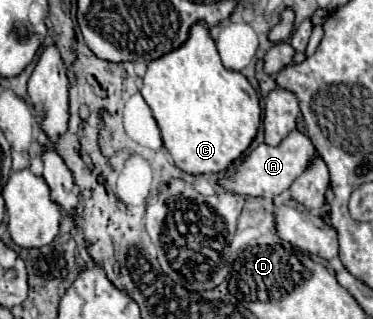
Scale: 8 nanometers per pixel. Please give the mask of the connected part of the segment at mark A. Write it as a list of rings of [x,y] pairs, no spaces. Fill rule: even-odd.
[[[292,130],[278,146],[268,146],[260,144],[252,152],[248,152],[242,162],[234,168],[232,174],[224,174],[218,184],[224,190],[242,194],[242,196],[260,196],[260,198],[274,198],[278,196],[284,188],[288,188],[312,162],[314,158],[314,146],[310,138],[298,130]]]

